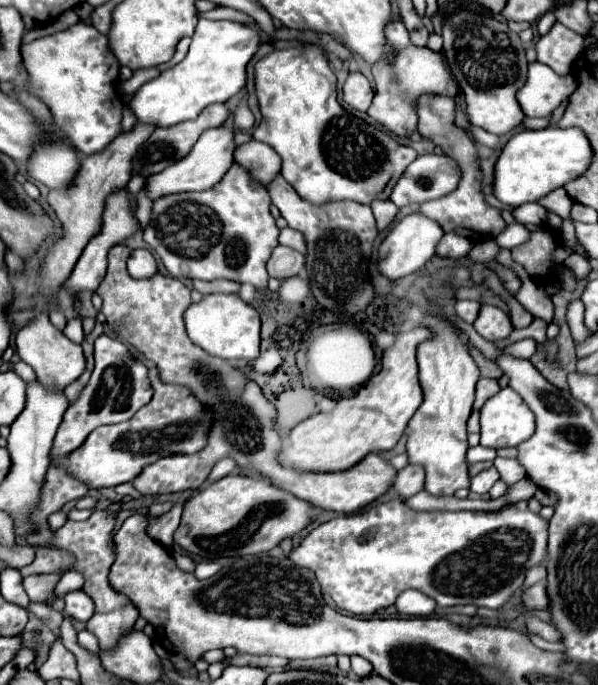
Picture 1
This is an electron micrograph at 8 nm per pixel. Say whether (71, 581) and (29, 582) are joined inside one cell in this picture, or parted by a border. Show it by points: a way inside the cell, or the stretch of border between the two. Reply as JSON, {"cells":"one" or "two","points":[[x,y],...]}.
{"cells":"two","points":[[54,592],[57,584],[59,583],[63,575],[65,575],[65,571]]}

